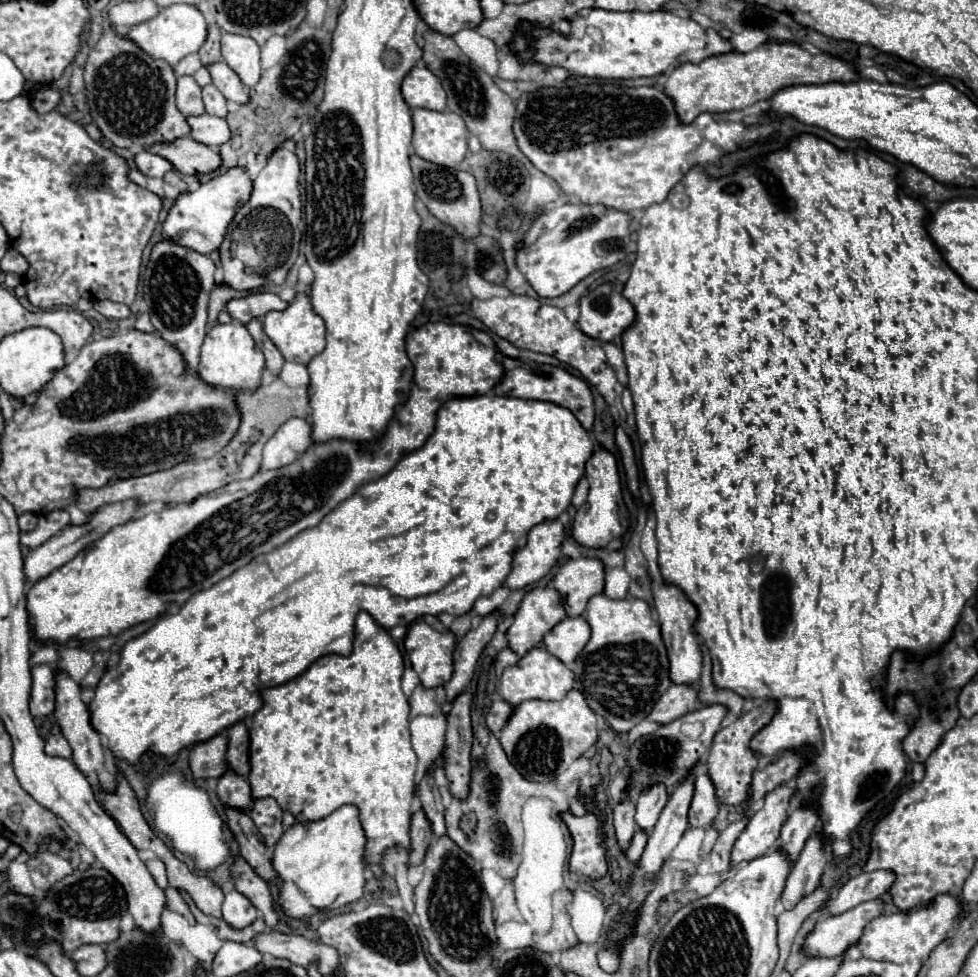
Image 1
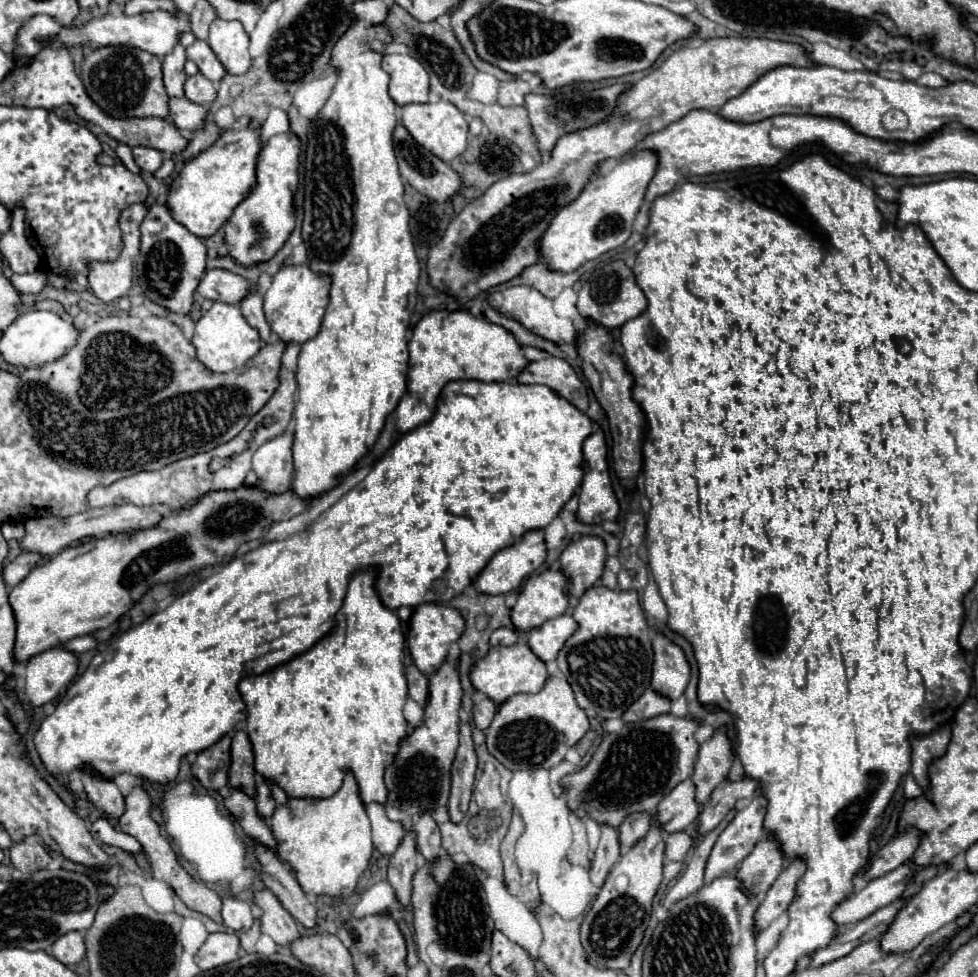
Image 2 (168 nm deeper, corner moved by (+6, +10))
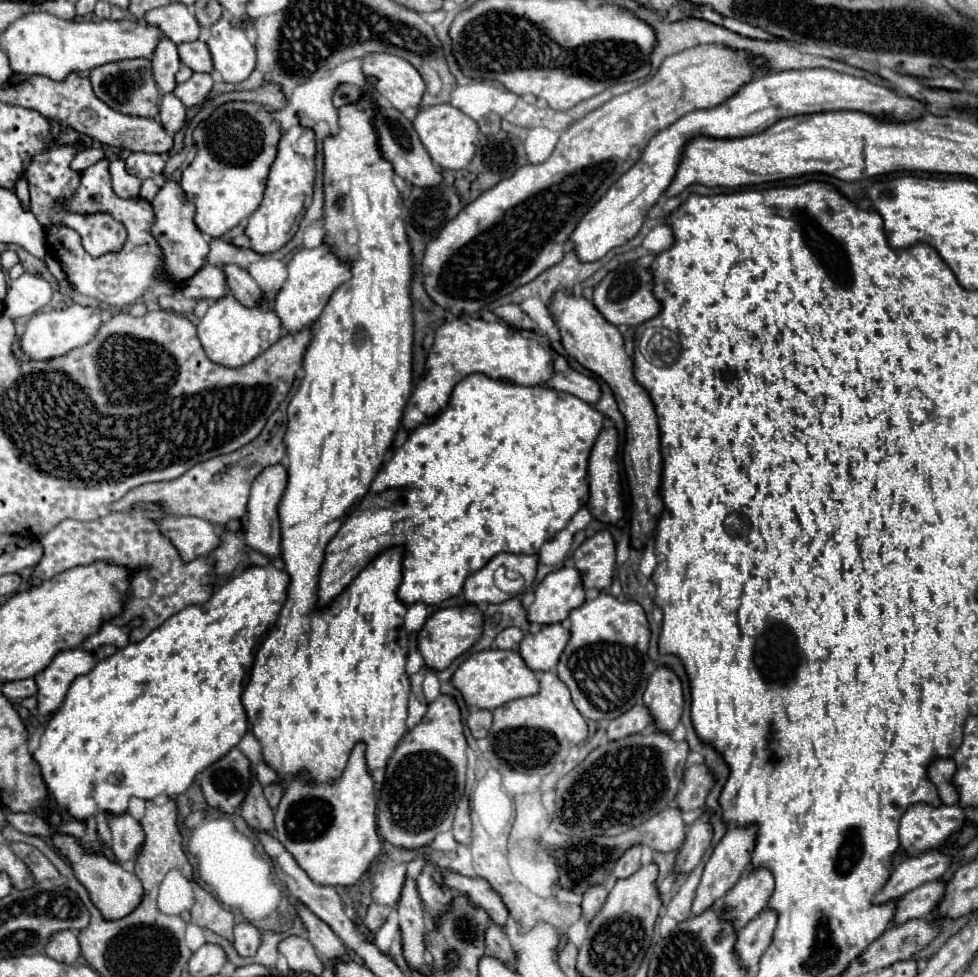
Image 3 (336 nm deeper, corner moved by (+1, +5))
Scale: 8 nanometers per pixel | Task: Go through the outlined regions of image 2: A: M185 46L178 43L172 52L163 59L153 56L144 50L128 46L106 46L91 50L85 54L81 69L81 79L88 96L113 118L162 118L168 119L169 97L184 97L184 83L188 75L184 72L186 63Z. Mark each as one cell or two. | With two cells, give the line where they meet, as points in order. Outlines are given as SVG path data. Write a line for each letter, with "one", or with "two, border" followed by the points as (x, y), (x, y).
A: two, border (162, 60), (162, 80), (168, 97)

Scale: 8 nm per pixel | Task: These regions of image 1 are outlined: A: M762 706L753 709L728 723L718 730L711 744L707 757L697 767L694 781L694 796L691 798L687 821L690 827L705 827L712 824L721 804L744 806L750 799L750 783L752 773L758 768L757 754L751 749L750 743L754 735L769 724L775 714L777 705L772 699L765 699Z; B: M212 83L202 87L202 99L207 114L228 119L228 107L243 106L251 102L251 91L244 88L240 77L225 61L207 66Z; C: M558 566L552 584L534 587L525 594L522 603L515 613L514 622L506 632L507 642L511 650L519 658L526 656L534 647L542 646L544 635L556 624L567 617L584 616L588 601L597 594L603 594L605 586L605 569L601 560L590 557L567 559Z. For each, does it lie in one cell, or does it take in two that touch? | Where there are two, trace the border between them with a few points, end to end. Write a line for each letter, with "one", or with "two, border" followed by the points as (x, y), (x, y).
A: two, border (701, 764), (706, 767), (715, 789), (715, 796), (721, 803)
B: two, border (212, 82), (222, 94), (230, 105)
C: two, border (552, 584), (561, 597), (567, 616)

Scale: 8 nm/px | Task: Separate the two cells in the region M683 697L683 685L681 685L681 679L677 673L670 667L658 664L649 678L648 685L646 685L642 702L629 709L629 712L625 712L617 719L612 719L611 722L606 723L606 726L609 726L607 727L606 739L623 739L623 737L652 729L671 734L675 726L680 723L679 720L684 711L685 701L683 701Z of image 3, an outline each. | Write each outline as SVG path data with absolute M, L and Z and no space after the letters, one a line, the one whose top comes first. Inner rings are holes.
M658 664L646 685L642 702L647 706L655 721L655 729L670 733L680 723L684 711L683 685L677 673Z
M641 702L629 709L629 712L607 722L606 726L609 726L607 727L606 739L617 740L629 737L629 735L636 735L645 730L655 729L655 721L651 711Z

